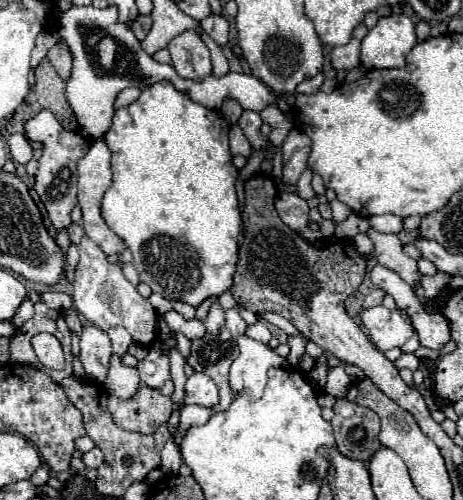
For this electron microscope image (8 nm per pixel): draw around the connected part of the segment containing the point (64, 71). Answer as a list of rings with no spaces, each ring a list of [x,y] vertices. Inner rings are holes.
[[[59,42],[49,50],[47,58],[55,66],[59,76],[63,80],[69,80],[69,76],[71,76],[71,52],[69,52],[69,48],[63,42]]]

